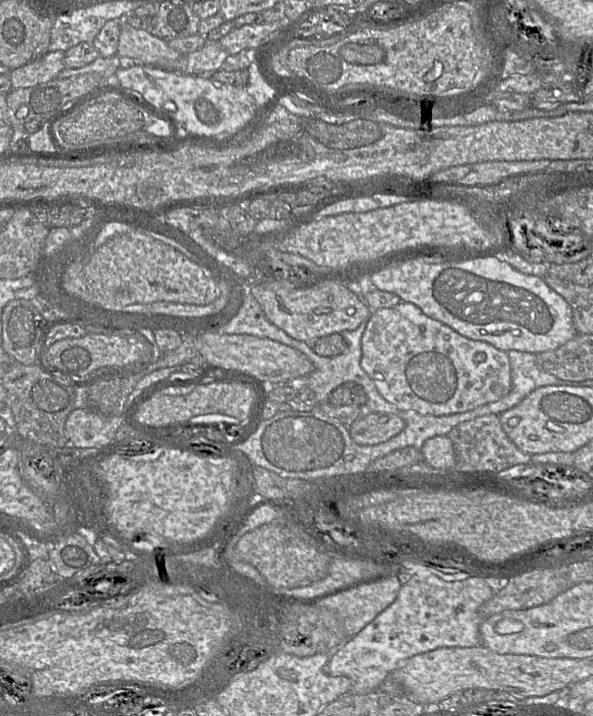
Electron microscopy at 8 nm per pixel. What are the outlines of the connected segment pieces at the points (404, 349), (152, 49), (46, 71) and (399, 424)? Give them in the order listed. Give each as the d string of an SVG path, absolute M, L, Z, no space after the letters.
M401 301L394 307L383 308L373 313L367 323L361 340L362 357L361 367L374 382L378 392L388 402L397 406L400 410L414 410L422 415L447 415L472 410L478 406L495 402L504 397L511 388L511 369L507 352L499 350L491 344L483 341L466 338L451 327L427 316L413 303Z
M120 17L117 55L126 64L144 64L166 69L166 63L180 58L181 53L169 47L166 40L146 30L136 29L127 23L127 17Z
M47 52L21 67L10 70L13 89L32 87L57 78L64 69L65 52Z
M364 413L348 428L355 443L368 446L399 434L405 428L405 421L394 414Z

